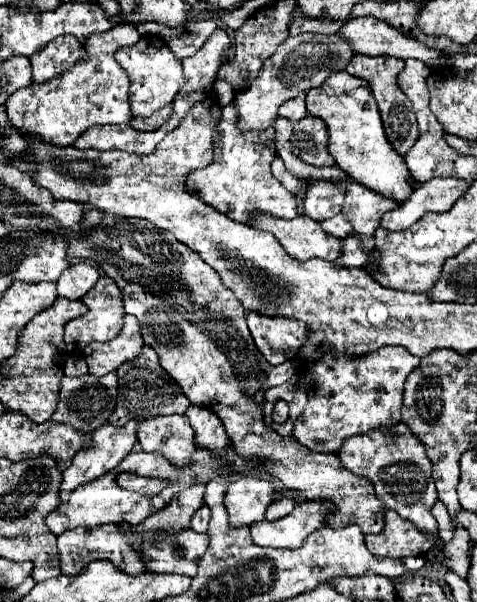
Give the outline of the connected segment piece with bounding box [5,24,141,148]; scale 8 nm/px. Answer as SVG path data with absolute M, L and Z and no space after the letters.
M123 24L107 32L95 32L87 36L83 48L87 60L81 60L73 68L61 72L49 82L29 84L27 88L11 94L5 104L7 118L21 134L41 140L51 146L71 146L87 128L97 124L127 124L131 116L129 106L129 80L123 68L113 58L113 52L121 46L131 46L139 42L139 32L135 26Z

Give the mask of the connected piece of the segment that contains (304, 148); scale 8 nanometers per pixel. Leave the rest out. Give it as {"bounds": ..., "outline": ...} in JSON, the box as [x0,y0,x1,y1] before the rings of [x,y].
{"bounds":[291,116,335,166],"outline":[[[305,116],[303,120],[293,124],[293,138],[291,138],[291,148],[293,154],[311,166],[333,166],[335,160],[327,152],[327,128],[323,120],[315,116]]]}

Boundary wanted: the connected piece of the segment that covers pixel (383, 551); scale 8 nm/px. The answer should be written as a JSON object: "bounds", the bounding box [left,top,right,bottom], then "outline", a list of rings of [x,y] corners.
{"bounds":[365,510,435,558],"outline":[[[387,510],[383,530],[379,534],[367,534],[365,544],[375,556],[407,558],[423,556],[435,544],[435,536],[419,530],[409,520],[403,520],[397,512]]]}

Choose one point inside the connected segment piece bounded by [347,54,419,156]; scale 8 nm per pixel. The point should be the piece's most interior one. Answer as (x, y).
(398, 119)

